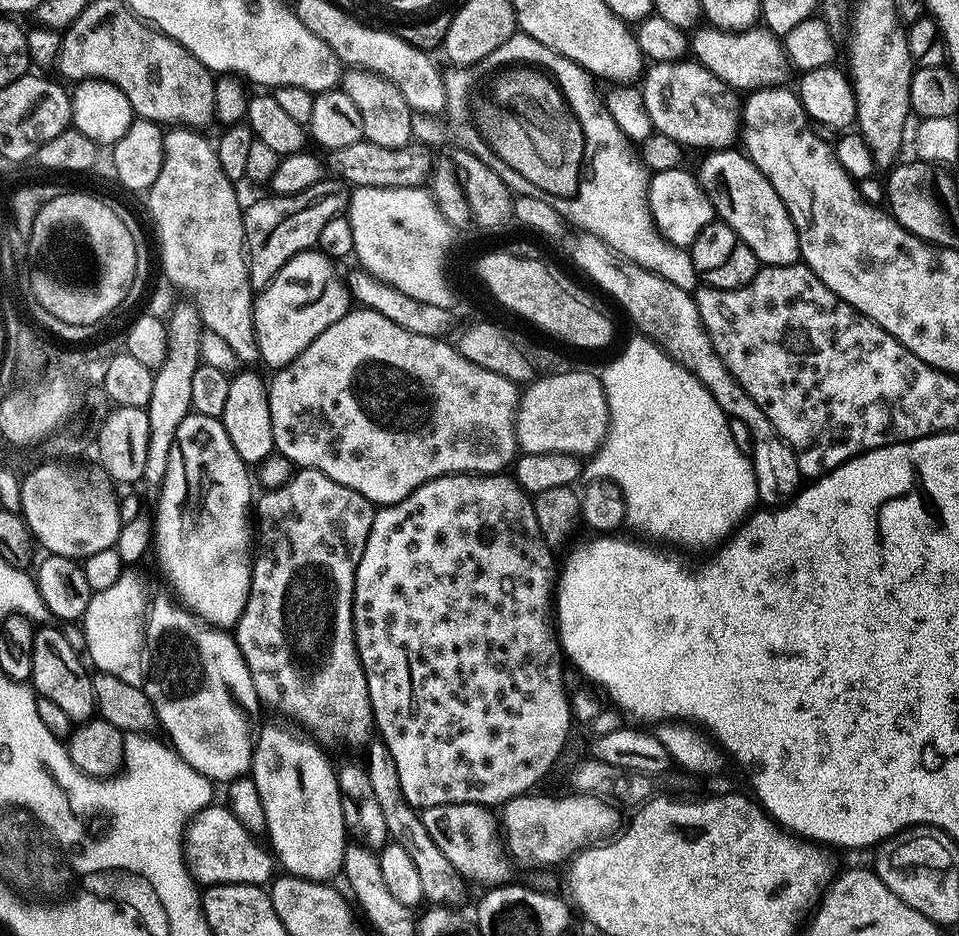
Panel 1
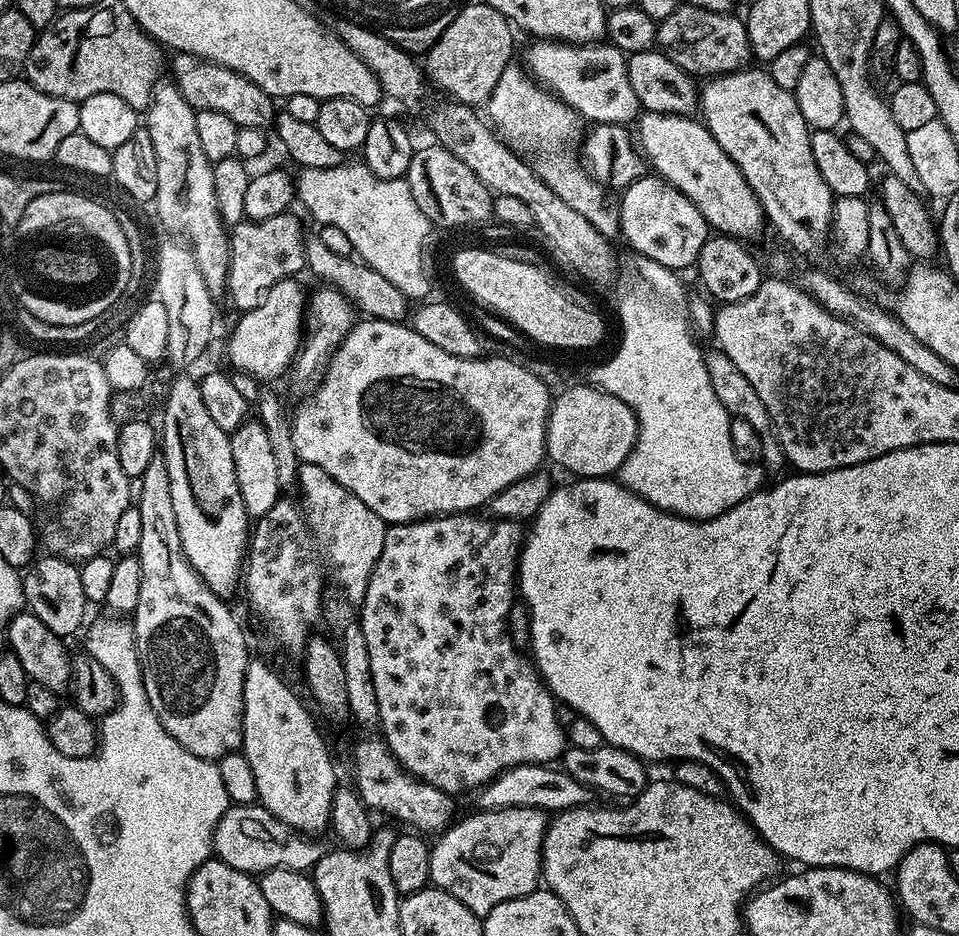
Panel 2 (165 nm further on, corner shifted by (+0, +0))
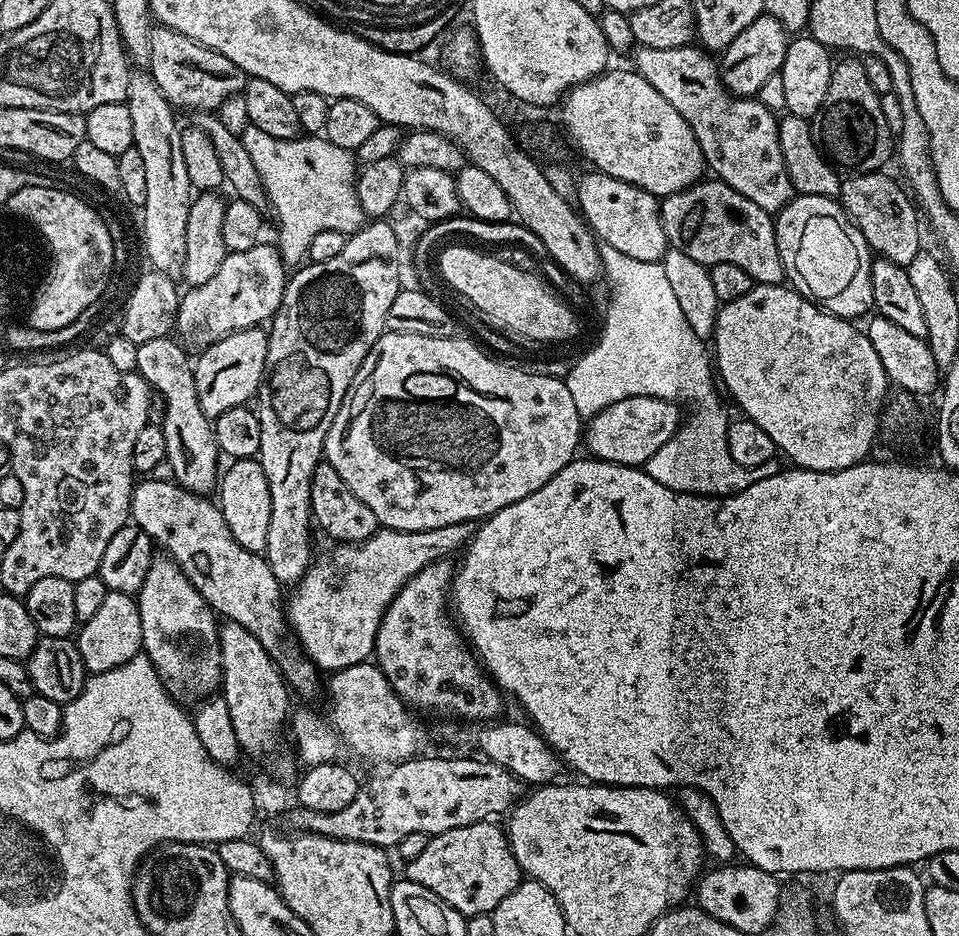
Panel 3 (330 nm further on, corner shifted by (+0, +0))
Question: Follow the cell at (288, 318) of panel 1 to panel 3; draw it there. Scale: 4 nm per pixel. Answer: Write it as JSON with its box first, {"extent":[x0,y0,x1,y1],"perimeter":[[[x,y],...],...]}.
{"extent":[194,326,267,418],"perimeter":[[[260,326],[230,334],[209,348],[203,349],[194,360],[194,386],[198,390],[198,406],[209,418],[221,416],[226,410],[245,405],[252,395],[259,393],[264,379],[267,331]]]}

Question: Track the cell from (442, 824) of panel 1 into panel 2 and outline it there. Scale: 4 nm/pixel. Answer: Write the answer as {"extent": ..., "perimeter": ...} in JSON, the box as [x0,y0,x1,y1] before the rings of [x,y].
{"extent":[352,734,457,834],"perimeter":[[[372,734],[365,736],[368,737],[352,748],[352,776],[356,779],[354,787],[364,805],[369,810],[376,811],[377,808],[388,816],[397,816],[404,826],[420,834],[439,834],[449,827],[457,815],[456,804],[452,801],[455,799],[449,793],[409,776],[401,769],[383,739],[376,737],[375,740]]]}

